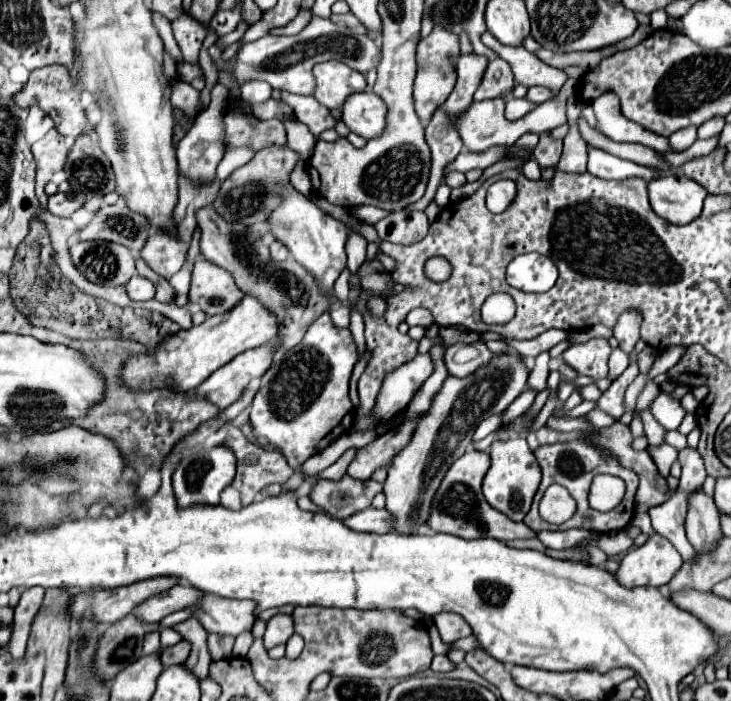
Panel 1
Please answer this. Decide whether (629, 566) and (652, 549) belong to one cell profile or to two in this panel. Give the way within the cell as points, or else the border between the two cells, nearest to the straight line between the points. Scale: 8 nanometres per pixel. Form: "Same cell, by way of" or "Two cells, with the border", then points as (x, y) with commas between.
Same cell, by way of (639, 553)

